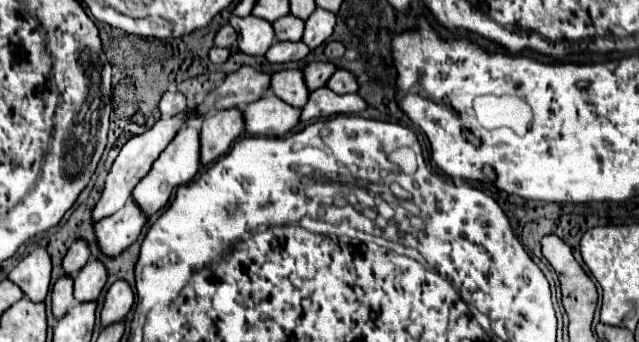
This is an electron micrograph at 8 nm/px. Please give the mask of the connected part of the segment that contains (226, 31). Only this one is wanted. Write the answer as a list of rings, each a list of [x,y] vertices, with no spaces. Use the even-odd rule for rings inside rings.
[[[227,23],[227,25],[223,25],[219,31],[217,31],[217,35],[215,35],[215,47],[233,47],[237,43],[237,33],[235,33],[235,29]]]

